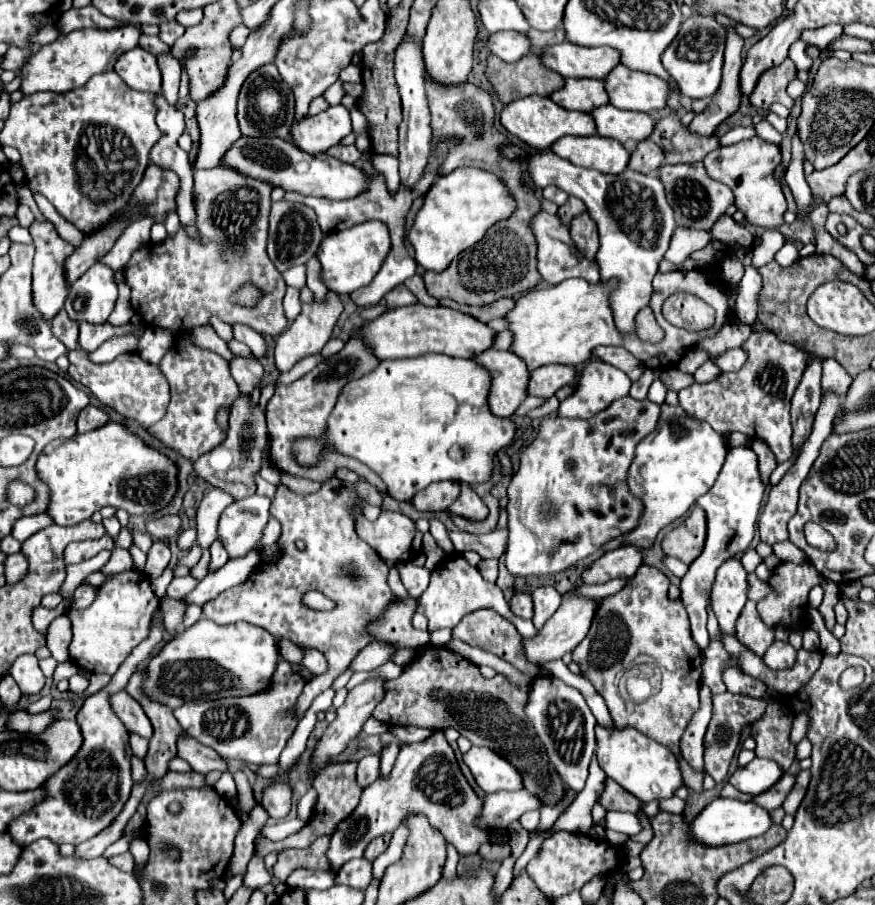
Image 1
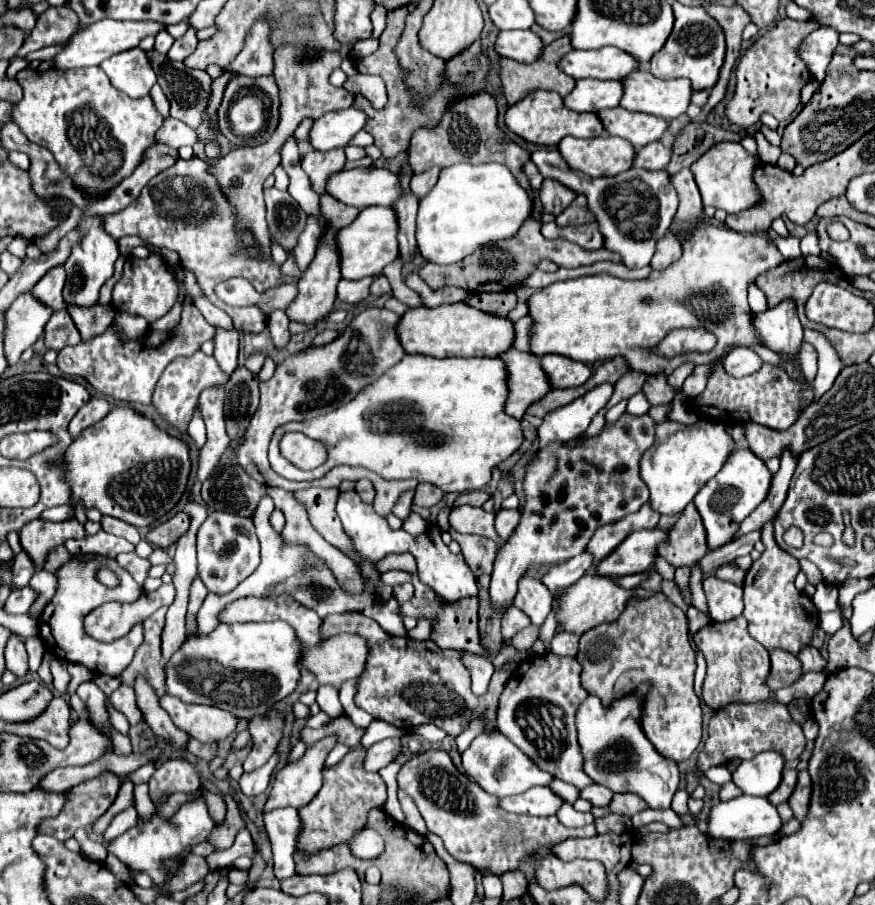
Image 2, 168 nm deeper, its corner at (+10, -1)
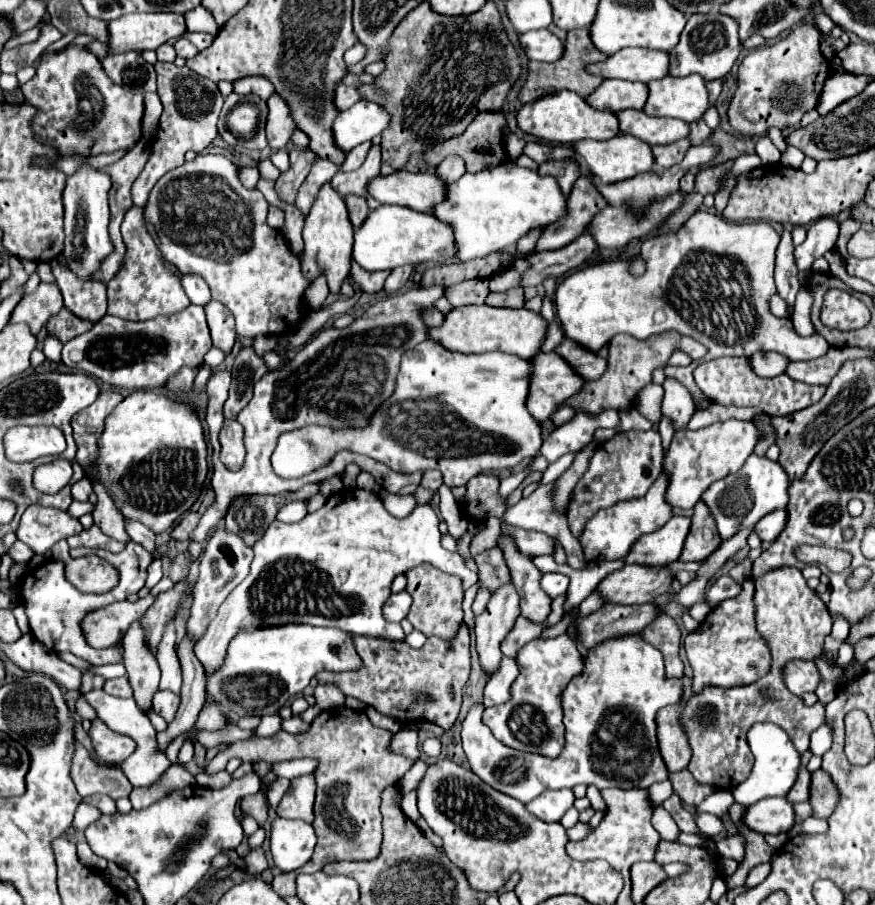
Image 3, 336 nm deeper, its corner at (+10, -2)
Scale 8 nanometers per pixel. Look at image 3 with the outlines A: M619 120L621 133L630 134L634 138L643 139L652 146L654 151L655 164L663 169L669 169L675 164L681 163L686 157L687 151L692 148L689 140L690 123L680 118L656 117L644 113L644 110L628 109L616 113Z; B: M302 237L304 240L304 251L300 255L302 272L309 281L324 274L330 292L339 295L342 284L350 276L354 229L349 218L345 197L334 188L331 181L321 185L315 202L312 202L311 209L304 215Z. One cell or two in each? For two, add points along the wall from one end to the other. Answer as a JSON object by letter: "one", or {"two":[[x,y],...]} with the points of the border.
{"A":{"two":[[687,137],[682,137],[670,143],[654,144],[652,146]]},"B":"one"}

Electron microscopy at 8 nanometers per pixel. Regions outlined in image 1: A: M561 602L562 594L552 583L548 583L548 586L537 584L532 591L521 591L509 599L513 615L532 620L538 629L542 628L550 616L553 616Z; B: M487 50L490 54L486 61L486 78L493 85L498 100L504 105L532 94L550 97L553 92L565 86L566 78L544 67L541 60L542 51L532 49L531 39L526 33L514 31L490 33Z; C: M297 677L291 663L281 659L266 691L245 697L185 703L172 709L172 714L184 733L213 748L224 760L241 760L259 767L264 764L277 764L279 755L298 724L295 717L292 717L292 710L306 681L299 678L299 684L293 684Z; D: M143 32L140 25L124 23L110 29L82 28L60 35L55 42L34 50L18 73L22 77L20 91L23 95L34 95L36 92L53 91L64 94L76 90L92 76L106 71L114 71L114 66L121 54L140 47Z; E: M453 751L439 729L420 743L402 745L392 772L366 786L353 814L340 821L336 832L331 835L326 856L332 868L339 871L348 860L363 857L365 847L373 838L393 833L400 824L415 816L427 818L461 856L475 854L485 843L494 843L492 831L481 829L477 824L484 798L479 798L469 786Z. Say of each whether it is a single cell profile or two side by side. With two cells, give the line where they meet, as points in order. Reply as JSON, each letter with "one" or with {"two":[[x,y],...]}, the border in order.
{"A":{"two":[[530,592],[533,606],[532,619]]},"B":{"two":[[532,49],[513,62],[505,61],[492,53],[490,54]]},"C":"one","D":"one","E":"one"}

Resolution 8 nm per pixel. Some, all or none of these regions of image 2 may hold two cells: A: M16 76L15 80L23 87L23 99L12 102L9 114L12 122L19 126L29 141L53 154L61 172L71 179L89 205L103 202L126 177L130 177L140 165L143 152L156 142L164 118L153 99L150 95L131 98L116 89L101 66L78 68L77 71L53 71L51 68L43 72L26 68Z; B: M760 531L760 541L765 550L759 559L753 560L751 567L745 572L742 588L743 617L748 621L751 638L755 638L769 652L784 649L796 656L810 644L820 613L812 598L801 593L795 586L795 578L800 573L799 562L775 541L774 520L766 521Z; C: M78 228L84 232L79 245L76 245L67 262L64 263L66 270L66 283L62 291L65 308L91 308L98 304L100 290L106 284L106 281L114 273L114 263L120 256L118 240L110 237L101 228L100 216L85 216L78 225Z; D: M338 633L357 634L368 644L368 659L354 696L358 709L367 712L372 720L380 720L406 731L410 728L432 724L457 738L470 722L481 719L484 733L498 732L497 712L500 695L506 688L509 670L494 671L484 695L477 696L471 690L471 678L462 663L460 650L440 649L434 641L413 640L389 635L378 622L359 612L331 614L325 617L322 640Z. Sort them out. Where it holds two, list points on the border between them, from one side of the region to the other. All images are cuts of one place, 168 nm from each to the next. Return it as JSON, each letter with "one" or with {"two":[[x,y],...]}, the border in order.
{"A":"one","B":"one","C":"one","D":"one"}

